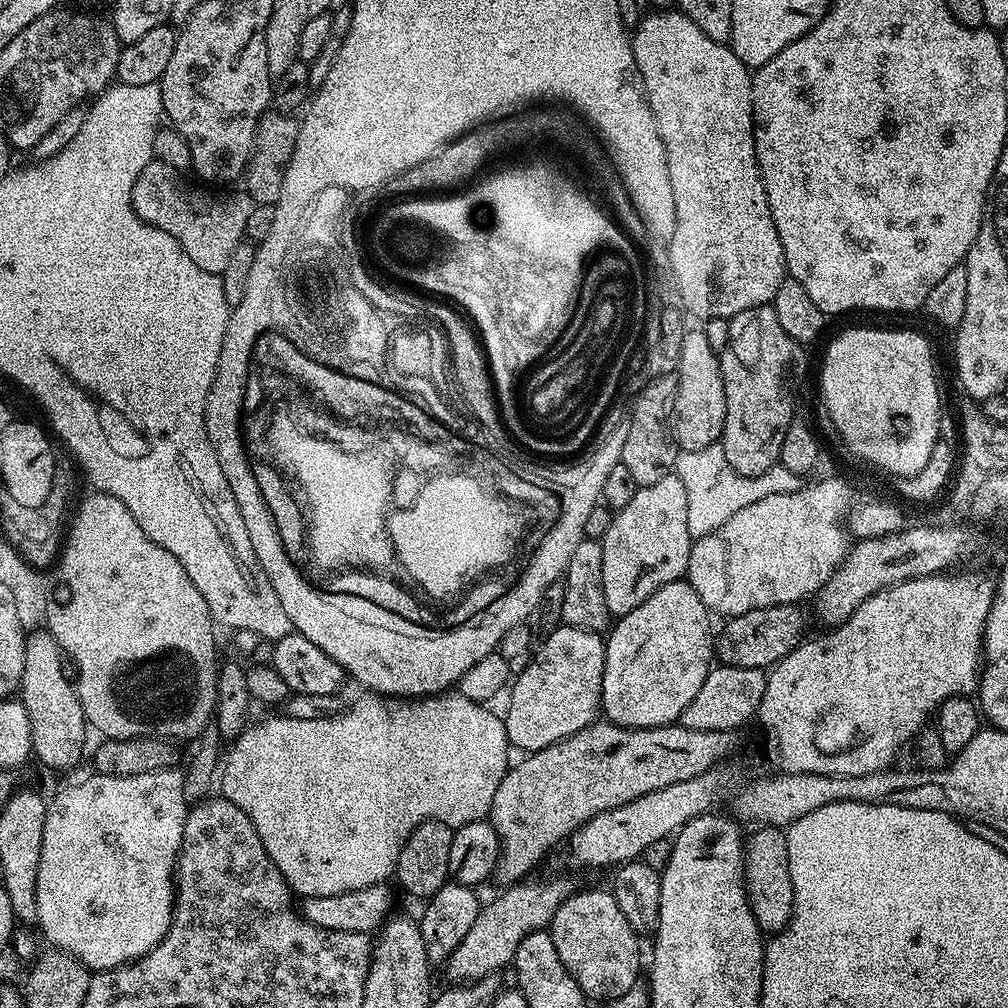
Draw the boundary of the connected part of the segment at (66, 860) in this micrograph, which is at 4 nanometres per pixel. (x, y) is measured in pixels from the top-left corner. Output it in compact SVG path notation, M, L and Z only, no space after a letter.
M179 767L154 770L150 774L134 774L134 778L114 778L92 774L89 780L81 784L72 784L64 788L48 804L46 822L42 830L42 850L38 862L38 914L35 923L40 924L44 936L49 940L53 949L69 952L76 960L81 960L85 968L93 973L105 972L111 968L121 968L123 964L131 964L140 960L162 942L162 938L172 925L172 914L176 902L174 891L174 877L176 875L176 860L180 857L182 838L184 837L184 819L188 817L189 801L183 796L184 772Z

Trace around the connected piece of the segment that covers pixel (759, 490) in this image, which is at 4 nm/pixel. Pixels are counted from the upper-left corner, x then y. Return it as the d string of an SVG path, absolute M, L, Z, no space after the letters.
M720 442L706 446L706 450L677 451L674 475L682 478L682 486L686 486L686 526L694 538L718 530L718 526L734 518L738 510L754 506L754 502L770 498L770 494L794 494L802 486L802 477L786 470L779 462L766 470L766 474L738 474L734 466L726 462L724 446Z

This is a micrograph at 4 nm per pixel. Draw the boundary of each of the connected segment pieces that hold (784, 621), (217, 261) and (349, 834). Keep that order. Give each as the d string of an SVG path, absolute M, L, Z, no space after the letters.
M779 604L750 610L744 616L733 616L714 640L714 652L720 664L771 669L787 652L792 652L805 639L803 607Z
M154 158L150 163L147 164L146 168L142 170L142 173L138 174L138 179L134 184L134 190L131 191L131 204L134 206L135 213L138 214L140 220L146 222L148 225L154 226L156 229L165 231L166 234L170 234L172 238L174 238L180 245L183 246L186 254L188 254L189 257L193 259L193 261L197 263L199 267L202 268L202 270L205 270L207 273L214 273L219 276L223 275L224 271L226 270L227 263L230 262L231 255L234 254L235 247L243 243L243 240L245 239L246 223L255 204L253 203L250 196L247 194L247 191L239 190L240 192L228 192L232 190L226 190L223 191L226 192L224 194L212 194L206 190L200 190L192 186L190 183L186 182L181 176L183 175L181 174L181 171L179 169L170 166L164 160L158 160Z
M363 694L352 705L326 718L299 719L285 714L260 720L231 741L222 760L222 771L218 776L218 788L225 800L234 802L254 822L254 830L262 840L266 854L282 874L282 878L297 897L346 894L350 890L362 890L362 886L382 884L395 873L402 846L417 826L427 820L437 820L450 829L485 819L492 811L494 790L508 773L510 745L504 729L503 719L491 712L491 707L470 702L470 698L459 694L437 694L423 698L385 698L379 694Z

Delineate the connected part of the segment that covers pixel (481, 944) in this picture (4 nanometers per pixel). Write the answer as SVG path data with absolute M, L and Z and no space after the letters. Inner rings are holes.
M556 876L553 880L532 880L517 882L505 887L501 896L485 903L480 909L478 918L474 918L474 926L462 942L452 951L446 963L444 972L452 982L475 982L483 976L490 976L513 963L518 942L531 932L547 929L552 923L558 906L567 900L574 891L574 885L564 876ZM529 883L529 884L528 884Z

